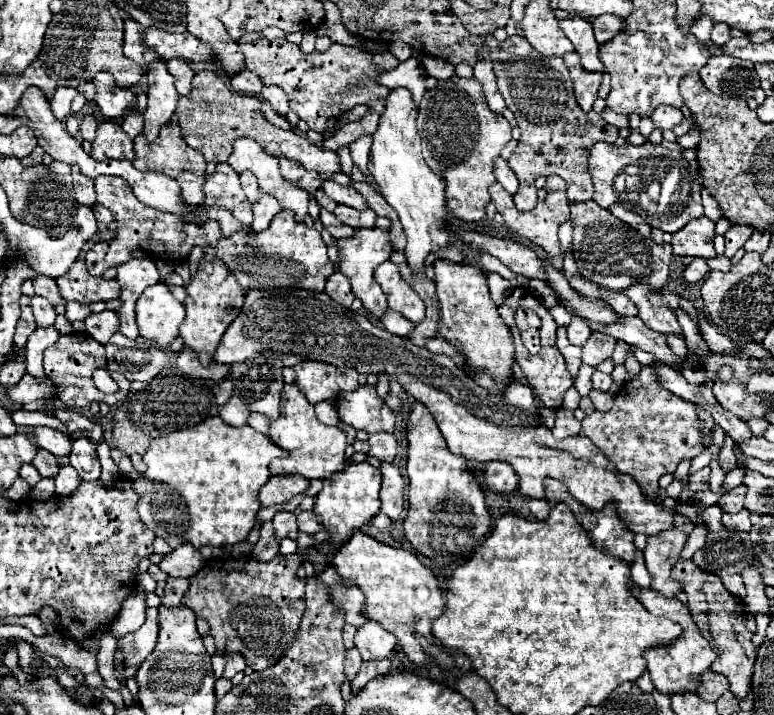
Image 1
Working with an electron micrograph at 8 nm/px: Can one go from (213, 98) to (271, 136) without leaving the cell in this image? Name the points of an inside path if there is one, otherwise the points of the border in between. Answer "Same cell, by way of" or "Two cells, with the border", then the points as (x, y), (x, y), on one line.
Same cell, by way of (239, 121)

